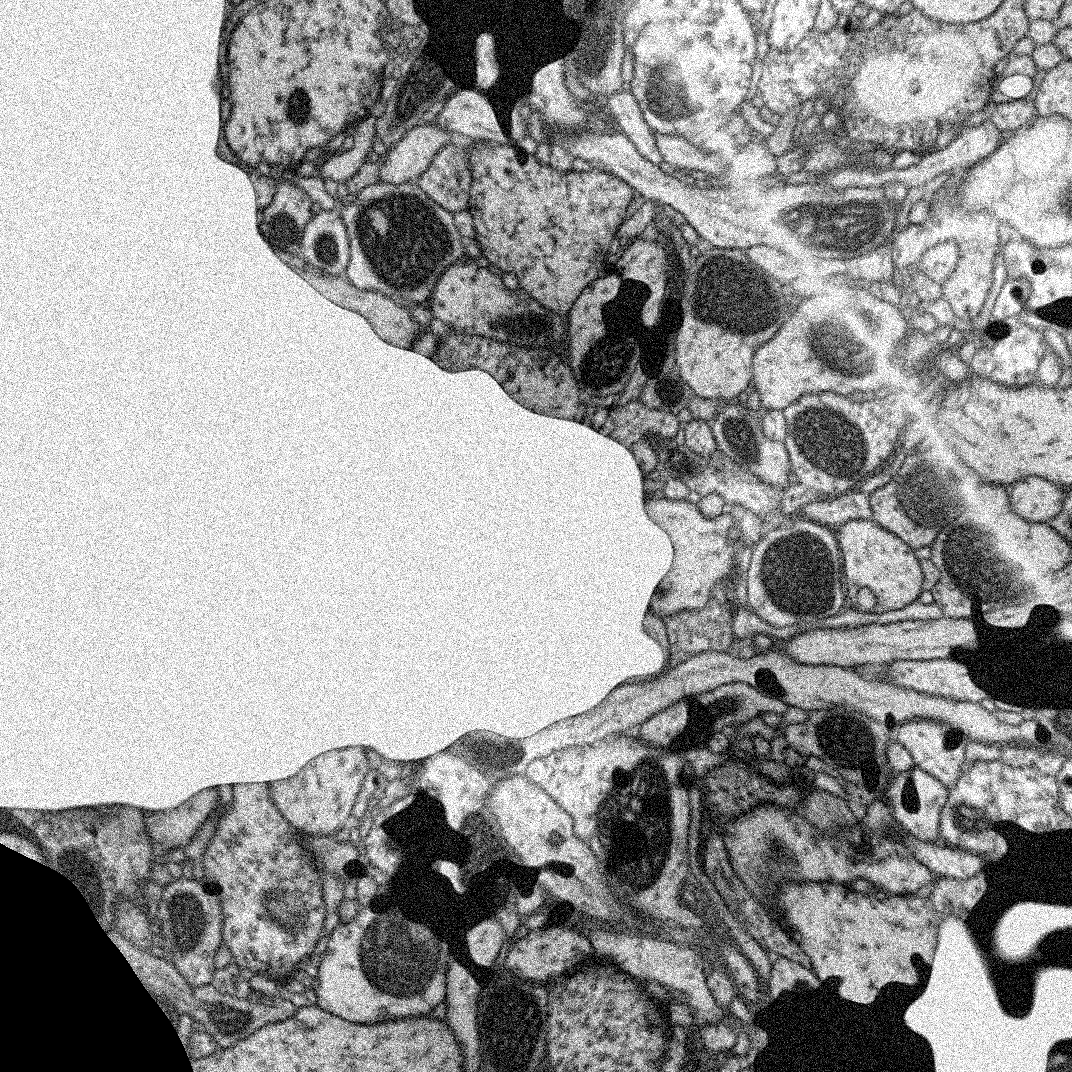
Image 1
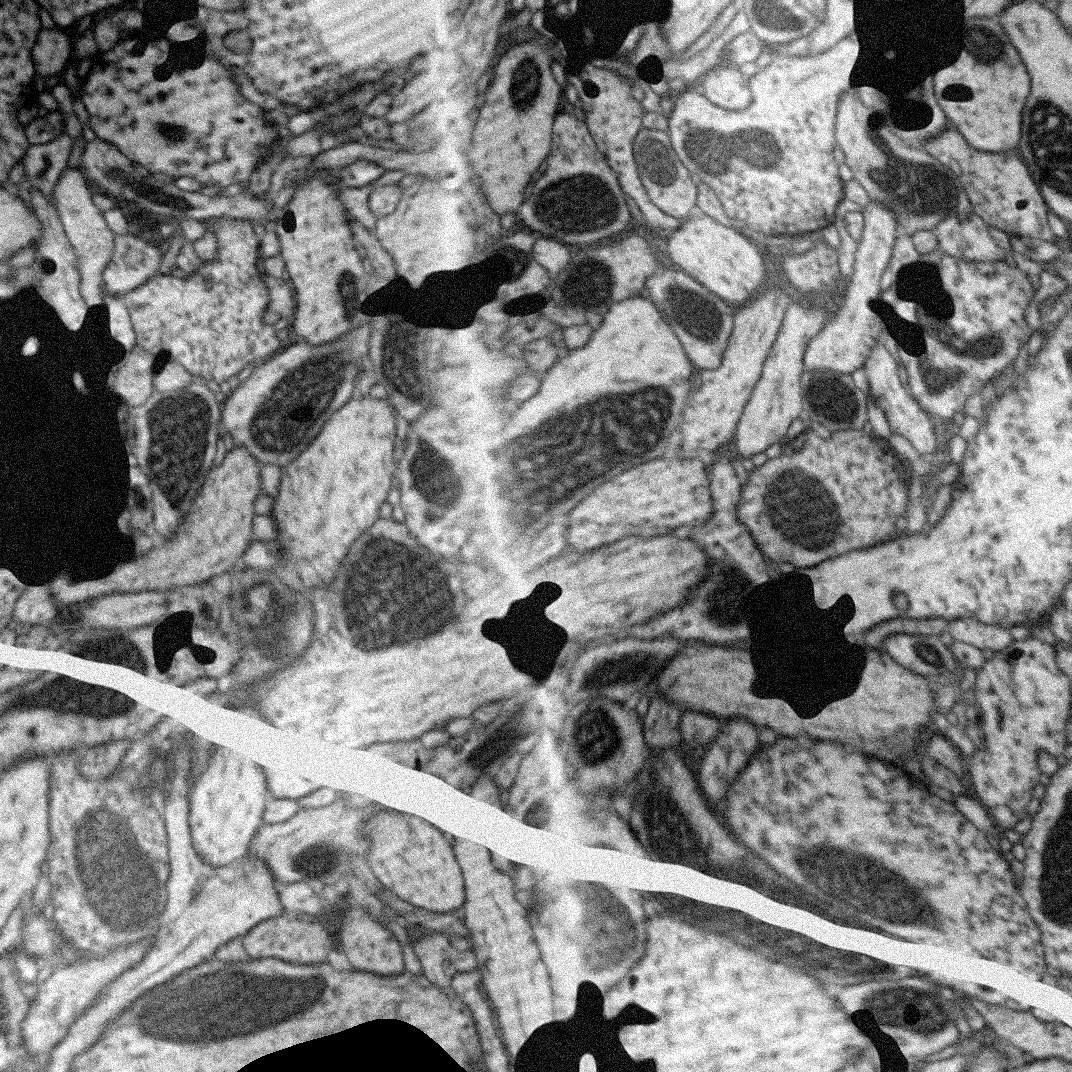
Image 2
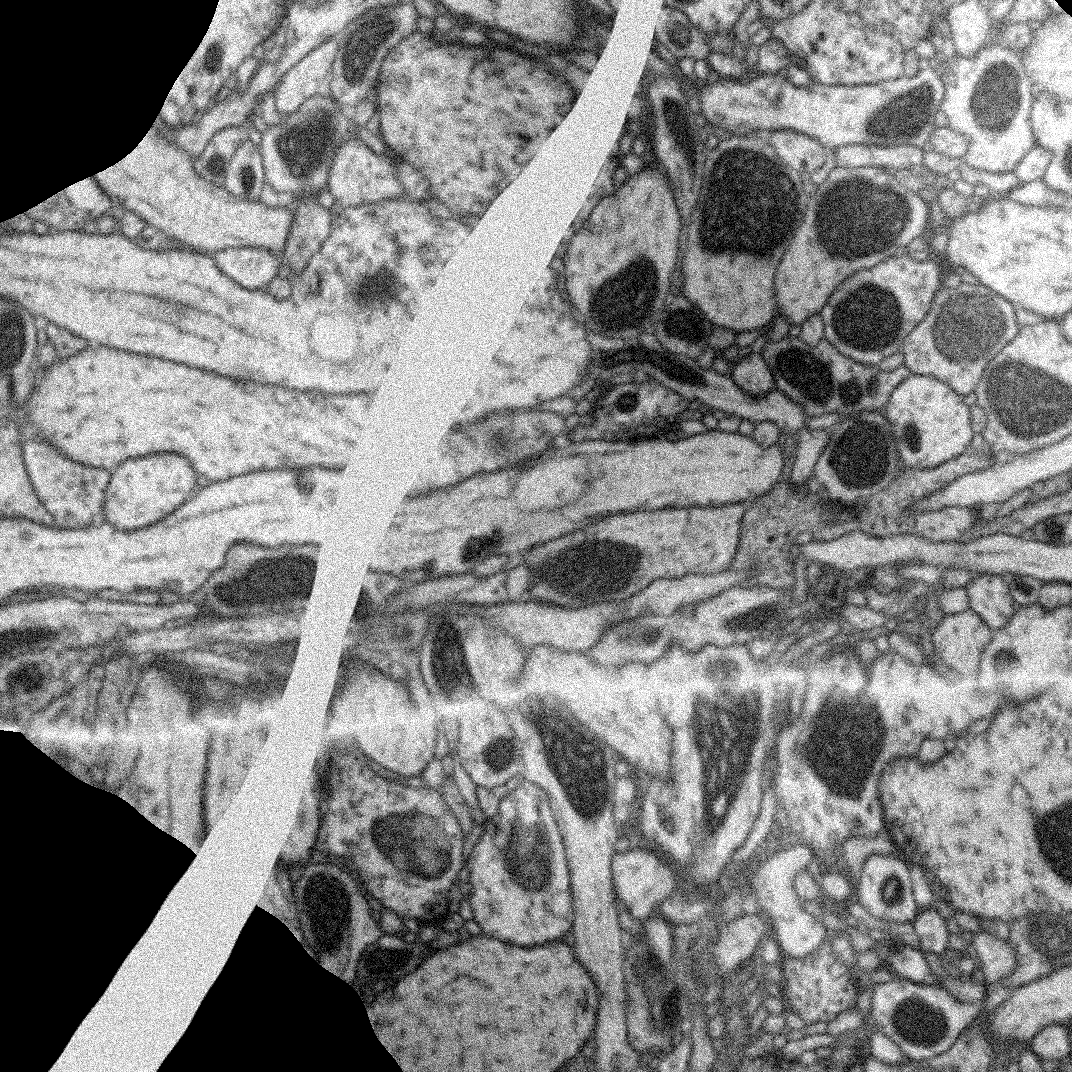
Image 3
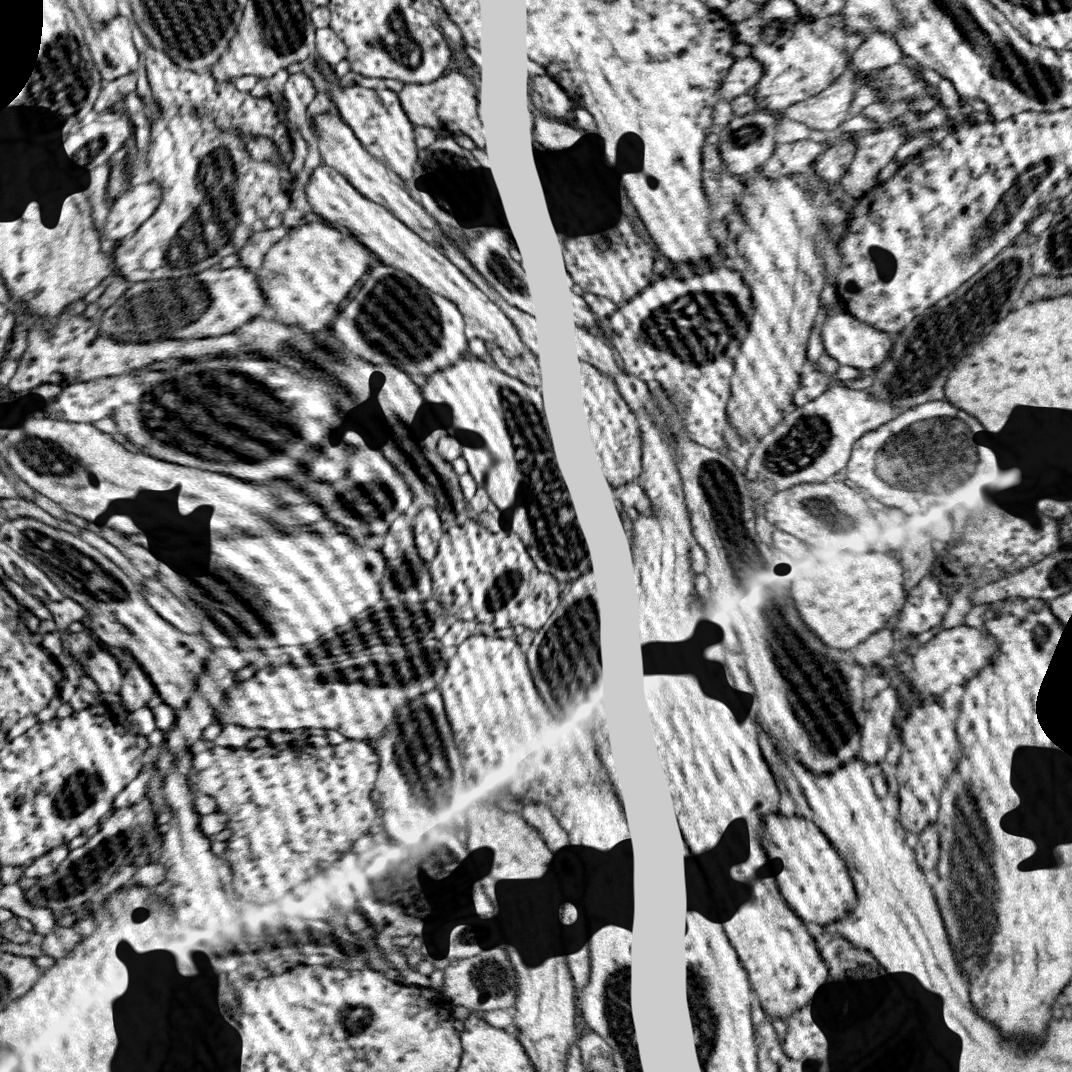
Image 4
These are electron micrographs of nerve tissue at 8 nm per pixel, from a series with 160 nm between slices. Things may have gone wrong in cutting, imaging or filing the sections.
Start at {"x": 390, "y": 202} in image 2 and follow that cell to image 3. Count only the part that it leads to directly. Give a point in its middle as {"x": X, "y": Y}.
{"x": 805, "y": 155}

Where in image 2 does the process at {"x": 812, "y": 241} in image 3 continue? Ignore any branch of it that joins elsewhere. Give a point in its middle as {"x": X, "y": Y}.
{"x": 514, "y": 131}

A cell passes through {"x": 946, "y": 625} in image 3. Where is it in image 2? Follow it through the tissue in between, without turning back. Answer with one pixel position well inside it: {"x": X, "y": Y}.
{"x": 903, "y": 414}

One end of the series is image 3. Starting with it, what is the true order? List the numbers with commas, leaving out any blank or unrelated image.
3, 1, 4, 2

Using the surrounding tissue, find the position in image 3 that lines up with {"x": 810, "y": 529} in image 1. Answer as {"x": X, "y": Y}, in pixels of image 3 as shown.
{"x": 867, "y": 414}

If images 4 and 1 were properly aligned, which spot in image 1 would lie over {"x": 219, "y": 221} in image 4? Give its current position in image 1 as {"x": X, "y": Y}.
{"x": 976, "y": 566}

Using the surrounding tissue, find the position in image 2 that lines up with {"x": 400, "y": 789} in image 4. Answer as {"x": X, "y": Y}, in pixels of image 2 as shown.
{"x": 251, "y": 400}

